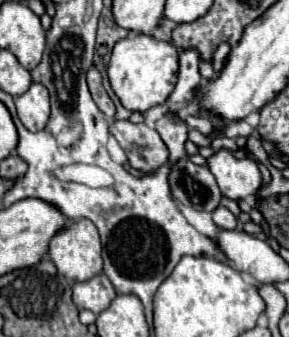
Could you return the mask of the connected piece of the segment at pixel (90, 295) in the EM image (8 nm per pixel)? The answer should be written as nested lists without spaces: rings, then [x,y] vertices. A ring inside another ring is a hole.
[[[97,274],[87,282],[73,284],[73,302],[79,310],[91,310],[99,314],[111,304],[115,296],[117,292],[113,290],[113,284],[109,282],[109,278],[105,278],[105,274]]]

